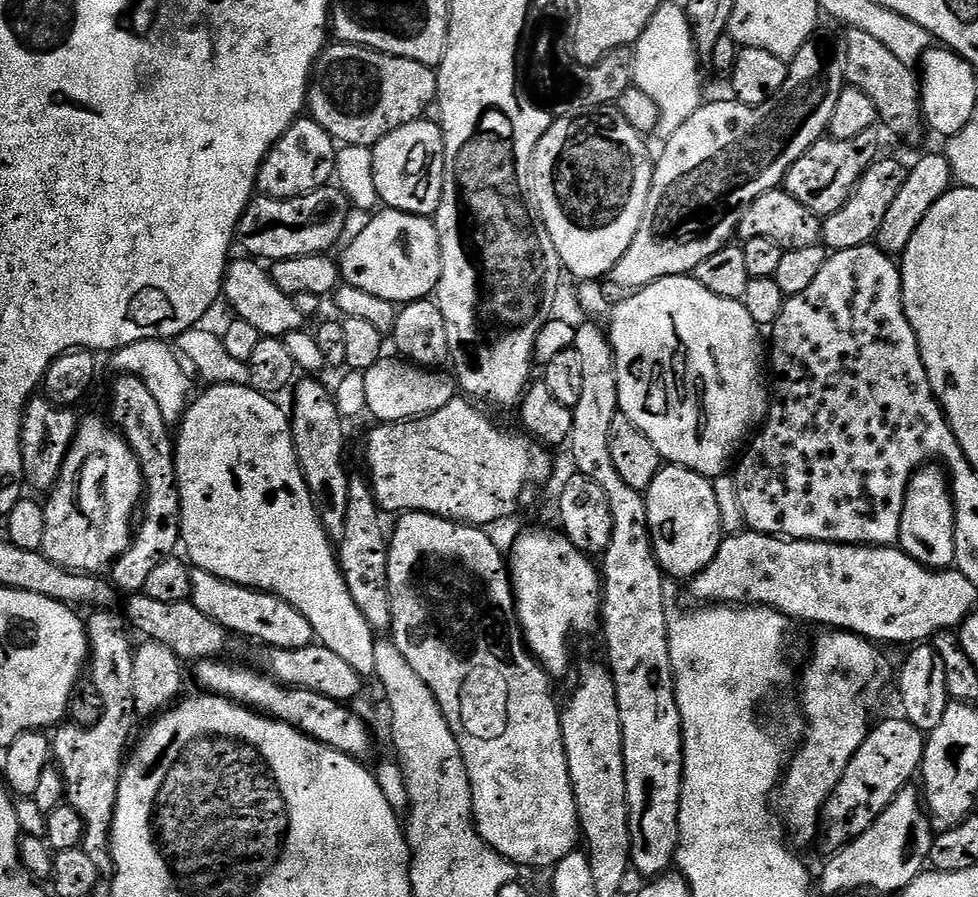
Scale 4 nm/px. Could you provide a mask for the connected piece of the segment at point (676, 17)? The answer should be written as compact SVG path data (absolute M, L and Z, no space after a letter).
M661 3L658 11L650 18L646 30L636 39L632 57L632 78L635 87L640 88L642 94L650 94L650 98L654 98L660 111L659 131L664 132L665 137L672 136L674 130L678 130L678 126L682 126L682 122L686 122L686 118L690 118L690 114L694 114L700 109L700 105L705 99L704 84L700 81L700 68L696 65L696 60L698 61L698 53L687 11L681 5L679 8L676 4Z

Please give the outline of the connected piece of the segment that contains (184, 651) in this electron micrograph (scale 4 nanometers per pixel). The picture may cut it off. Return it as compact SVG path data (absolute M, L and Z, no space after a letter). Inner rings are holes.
M143 594L129 595L127 600L127 623L131 627L133 624L149 641L165 644L170 650L174 650L174 654L178 654L181 660L199 662L225 655L224 647L230 640L230 633L218 622L206 618L206 614L202 614L202 610L198 610L191 602L186 600L177 604L158 602L156 599Z

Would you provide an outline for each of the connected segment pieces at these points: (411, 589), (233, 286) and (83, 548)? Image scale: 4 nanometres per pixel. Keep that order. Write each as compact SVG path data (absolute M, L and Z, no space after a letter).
M406 512L399 517L396 533L391 533L388 553L388 573L390 574L390 606L392 607L391 639L396 641L398 650L402 650L402 658L414 666L414 674L426 682L428 689L434 694L450 730L460 747L464 765L468 771L468 781L472 787L472 813L476 819L478 834L496 852L502 854L517 866L525 864L528 868L551 869L562 858L577 851L581 839L580 815L576 809L576 799L572 789L570 770L566 762L566 750L562 738L561 705L556 705L552 697L553 677L544 671L536 657L524 643L524 632L520 621L516 618L516 596L512 593L512 577L506 556L500 553L500 548L487 536L485 529L470 524L458 524L455 520L444 520L441 516L431 516L429 512Z
M252 258L233 259L224 274L223 299L233 308L235 315L241 320L250 322L264 338L283 338L291 332L301 331L305 327L305 313L298 310L295 299L287 296L272 281L269 269L263 263Z
M107 419L105 420L106 421L88 420L85 424L83 421L83 423L77 427L76 437L73 438L72 446L69 448L66 458L64 459L64 465L60 468L60 475L56 477L56 487L51 489L50 495L47 497L49 500L46 500L44 504L44 513L46 514L46 538L44 539L44 547L42 549L44 557L58 566L70 569L71 572L81 574L103 573L105 570L111 569L112 565L120 559L122 553L124 553L129 544L132 543L132 537L134 535L134 520L132 524L132 515L134 515L135 512L137 515L138 505L141 503L142 497L146 492L146 481L140 469L138 458L132 453L132 447L125 442L119 431L117 431Z

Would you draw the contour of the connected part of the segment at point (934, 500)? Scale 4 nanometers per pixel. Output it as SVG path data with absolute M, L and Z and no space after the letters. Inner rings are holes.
M925 466L911 475L904 496L898 547L923 568L948 570L955 565L956 507L952 504L950 476L943 467Z

